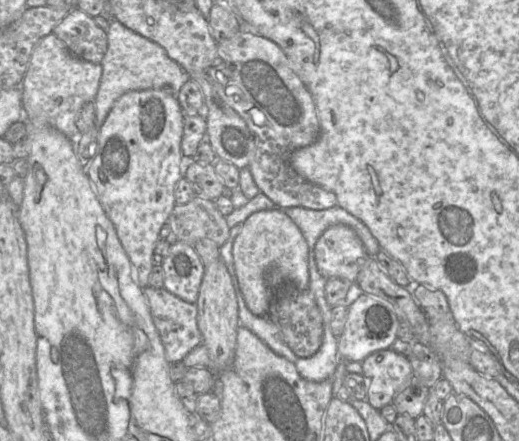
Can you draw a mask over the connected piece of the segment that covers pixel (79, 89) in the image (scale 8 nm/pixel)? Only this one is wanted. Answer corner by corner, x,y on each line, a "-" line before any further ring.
53,32
49,33
34,47
21,83
25,117
35,127
49,125
56,128
72,144
77,144
82,134
76,126
77,114
86,102
94,101
101,75
100,63
76,57

